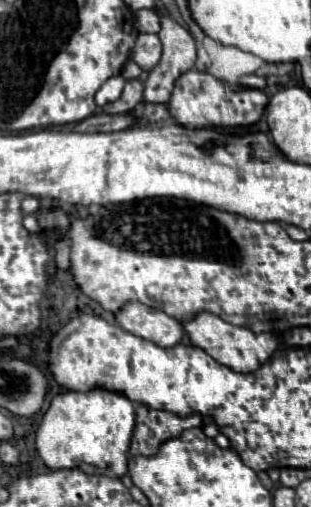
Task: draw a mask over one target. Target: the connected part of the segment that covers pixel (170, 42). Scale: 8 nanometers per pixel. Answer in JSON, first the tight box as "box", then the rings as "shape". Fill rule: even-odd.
{"box":[143,16,197,104],"shape":[[[161,16],[159,38],[163,44],[163,56],[149,72],[143,92],[143,102],[149,104],[167,104],[177,78],[191,70],[197,60],[193,36],[169,16]]]}

